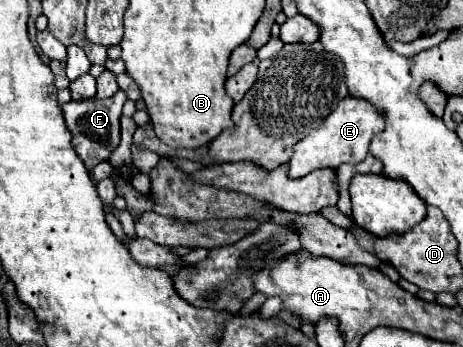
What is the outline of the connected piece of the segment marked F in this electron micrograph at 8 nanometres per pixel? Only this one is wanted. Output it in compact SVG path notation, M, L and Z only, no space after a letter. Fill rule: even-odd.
M120 91L110 97L110 99L84 99L84 101L70 101L66 105L62 105L62 113L64 113L64 121L68 131L72 133L72 147L76 149L78 157L84 161L84 165L88 167L88 171L92 178L92 167L98 165L100 161L108 161L110 153L106 153L108 149L114 151L120 145L120 115L122 115L122 105L126 101L126 95L120 95ZM80 135L84 135L84 147L80 147ZM90 153L90 159L86 159L86 155Z

